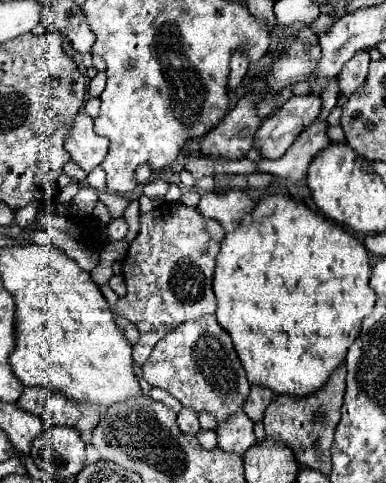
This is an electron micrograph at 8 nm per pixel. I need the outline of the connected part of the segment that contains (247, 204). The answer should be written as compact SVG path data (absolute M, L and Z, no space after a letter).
M229 189L221 192L208 192L201 196L198 211L204 217L216 219L226 231L232 231L234 225L248 215L254 201L245 192Z

